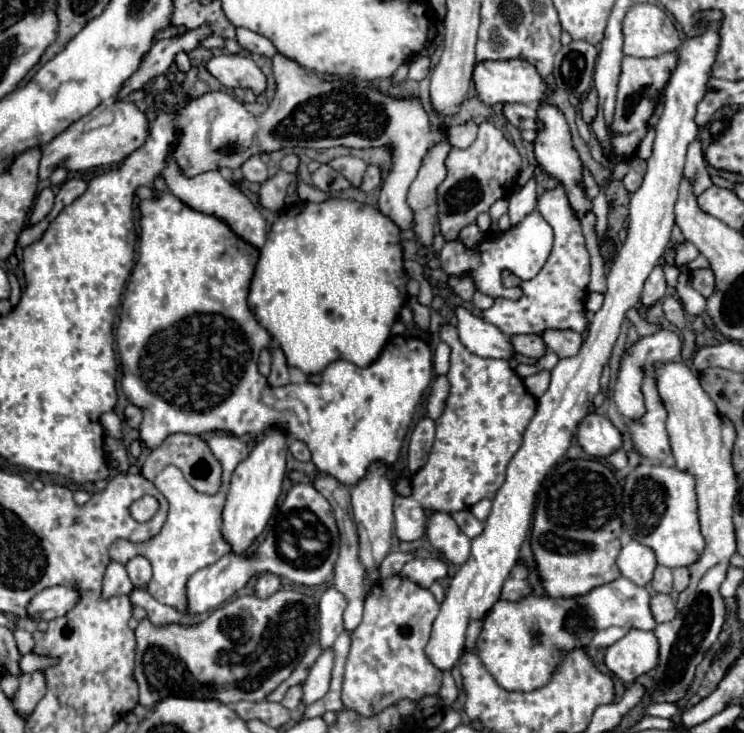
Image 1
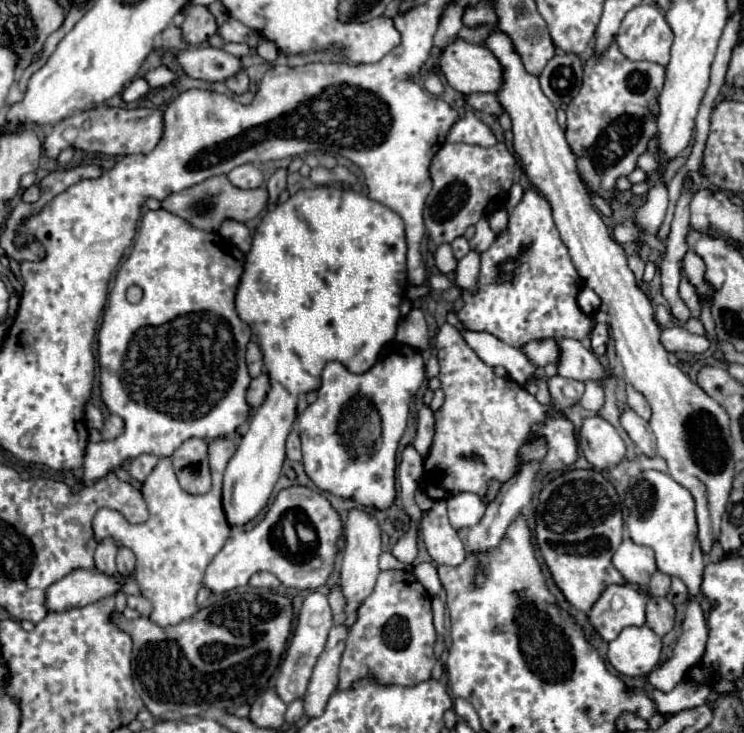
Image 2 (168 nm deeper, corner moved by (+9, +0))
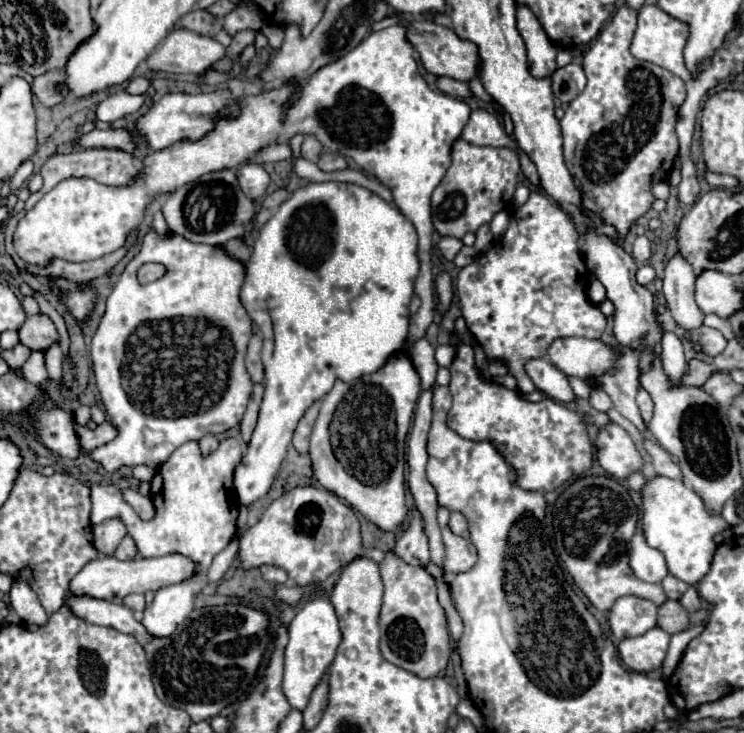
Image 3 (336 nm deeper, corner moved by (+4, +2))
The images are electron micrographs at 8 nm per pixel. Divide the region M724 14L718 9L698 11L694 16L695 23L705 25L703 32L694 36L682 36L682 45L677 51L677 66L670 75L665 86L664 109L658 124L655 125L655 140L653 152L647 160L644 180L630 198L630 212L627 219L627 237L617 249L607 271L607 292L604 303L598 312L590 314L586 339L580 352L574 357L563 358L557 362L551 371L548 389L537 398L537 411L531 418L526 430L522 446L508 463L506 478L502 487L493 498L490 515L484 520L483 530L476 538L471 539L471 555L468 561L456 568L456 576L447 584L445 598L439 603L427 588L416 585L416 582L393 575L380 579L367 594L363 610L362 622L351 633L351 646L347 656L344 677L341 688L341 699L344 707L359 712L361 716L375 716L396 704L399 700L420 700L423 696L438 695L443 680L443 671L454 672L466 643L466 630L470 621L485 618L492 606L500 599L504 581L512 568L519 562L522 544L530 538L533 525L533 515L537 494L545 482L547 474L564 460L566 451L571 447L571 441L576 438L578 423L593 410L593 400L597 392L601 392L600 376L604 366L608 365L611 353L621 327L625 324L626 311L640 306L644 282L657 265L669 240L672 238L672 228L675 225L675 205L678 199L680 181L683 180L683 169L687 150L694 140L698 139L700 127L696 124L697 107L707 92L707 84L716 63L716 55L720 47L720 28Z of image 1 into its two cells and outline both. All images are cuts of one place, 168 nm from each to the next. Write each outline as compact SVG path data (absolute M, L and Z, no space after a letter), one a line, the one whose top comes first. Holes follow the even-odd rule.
M718 9L698 11L695 23L705 25L703 32L694 36L682 36L682 45L677 51L677 66L665 86L664 109L655 125L653 152L647 160L644 180L630 198L627 219L627 237L617 249L607 271L607 292L598 312L590 314L586 339L580 352L574 357L563 358L551 371L548 389L537 398L537 411L531 418L522 446L508 463L506 478L493 498L490 515L484 520L483 530L471 539L471 555L468 561L456 568L456 576L447 584L445 598L433 622L431 638L425 652L434 666L441 671L454 672L466 643L466 630L470 621L485 618L492 606L500 599L504 581L519 562L522 544L530 538L537 494L547 474L564 460L571 441L576 438L578 423L593 410L593 400L601 392L600 376L608 365L621 327L625 324L626 311L640 306L644 282L657 265L675 225L675 205L687 150L698 139L700 127L696 124L697 107L707 92L707 84L716 63L720 47L720 28L724 14Z
M401 575L380 579L371 589L365 599L362 622L351 633L341 688L344 707L356 710L361 716L375 716L404 698L417 701L423 696L438 695L443 680L443 671L433 665L425 652L441 603L434 599L429 589Z

